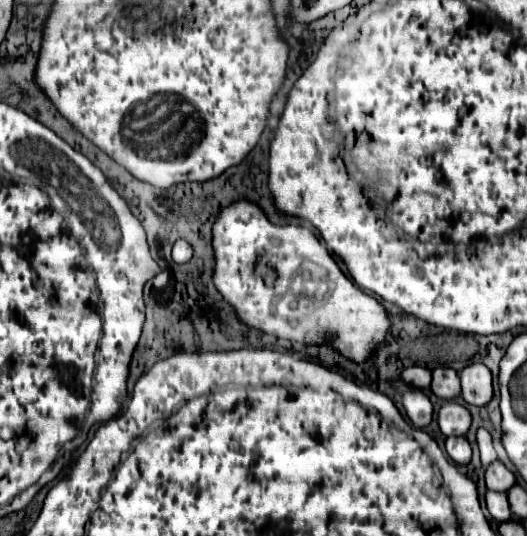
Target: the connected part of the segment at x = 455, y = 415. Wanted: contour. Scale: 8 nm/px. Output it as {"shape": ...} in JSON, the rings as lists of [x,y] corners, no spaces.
{"shape":[[[444,401],[438,411],[438,425],[446,437],[464,435],[470,429],[470,421],[470,411],[456,401]]]}

